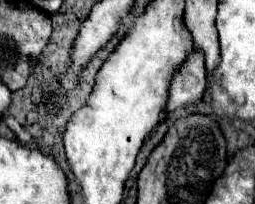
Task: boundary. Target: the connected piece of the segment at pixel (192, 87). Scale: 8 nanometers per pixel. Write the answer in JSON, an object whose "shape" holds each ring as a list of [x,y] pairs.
{"shape":[[[193,49],[193,53],[187,55],[185,63],[171,79],[165,113],[169,115],[181,107],[199,103],[205,93],[205,83],[207,83],[205,79],[207,79],[207,71],[205,71],[203,51]]]}

